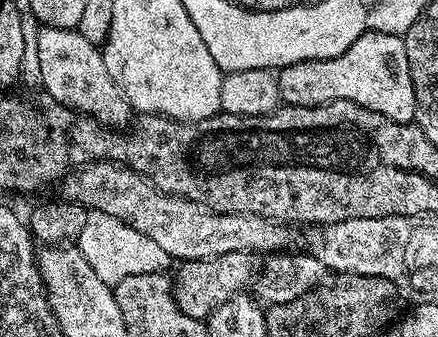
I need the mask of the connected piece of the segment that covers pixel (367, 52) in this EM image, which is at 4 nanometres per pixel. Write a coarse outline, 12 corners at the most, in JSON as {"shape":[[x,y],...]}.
{"shape":[[399,34],[275,72],[289,107],[349,100],[410,123],[416,98]]}

